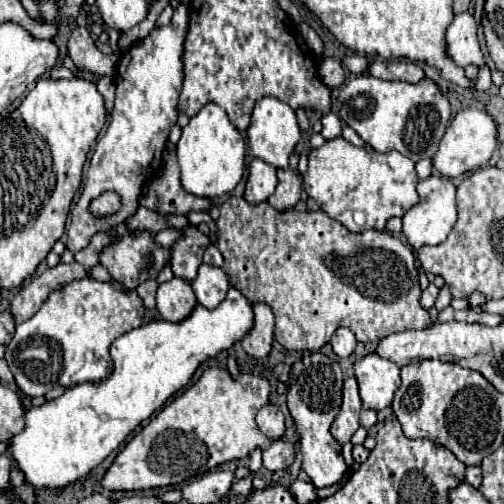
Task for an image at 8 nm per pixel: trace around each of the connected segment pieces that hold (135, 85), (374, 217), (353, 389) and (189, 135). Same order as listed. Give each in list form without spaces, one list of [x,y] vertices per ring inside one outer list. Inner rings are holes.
[[[178,6],[168,26],[154,26],[140,44],[132,46],[122,54],[116,70],[114,114],[106,134],[98,140],[96,150],[90,158],[82,196],[70,212],[66,232],[68,234],[66,248],[70,252],[86,248],[96,232],[104,232],[116,224],[122,224],[130,214],[134,214],[138,208],[136,198],[140,196],[150,172],[160,170],[164,144],[168,140],[172,124],[176,124],[178,118],[178,98],[184,80],[182,54],[186,32],[188,32],[188,8]],[[102,192],[120,194],[122,208],[116,214],[94,216],[90,212],[90,202],[98,198]]]
[[[342,136],[324,142],[308,156],[310,164],[304,174],[306,194],[334,220],[352,232],[384,230],[388,218],[402,216],[410,206],[420,202],[416,194],[414,162],[400,152],[378,154],[358,148]]]
[[[352,376],[344,382],[340,414],[332,422],[332,436],[342,446],[342,456],[348,466],[354,464],[352,434],[360,428],[360,418],[358,418],[360,410],[362,410],[362,404],[360,404],[360,396],[358,396],[358,384],[356,384],[356,378]]]
[[[210,102],[190,118],[188,126],[182,128],[182,136],[176,146],[176,158],[180,166],[182,188],[194,196],[216,198],[232,192],[240,182],[246,162],[246,142],[230,124],[226,112],[218,104]]]

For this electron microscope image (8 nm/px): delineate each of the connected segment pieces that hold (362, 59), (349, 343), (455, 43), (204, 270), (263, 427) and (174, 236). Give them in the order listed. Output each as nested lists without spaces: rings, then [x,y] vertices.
[[[350,54],[344,58],[344,66],[352,72],[352,74],[366,74],[370,60],[366,56],[358,56],[358,54]]]
[[[338,328],[338,330],[334,332],[330,344],[332,344],[332,350],[334,350],[336,356],[346,358],[346,356],[350,356],[350,354],[354,352],[354,348],[356,348],[358,342],[356,342],[356,336],[352,334],[352,330],[348,330],[348,328]]]
[[[462,12],[454,16],[452,24],[446,30],[446,54],[460,68],[466,68],[470,64],[486,66],[486,60],[478,46],[476,22],[472,14]]]
[[[202,264],[198,268],[196,280],[192,282],[192,288],[194,288],[194,294],[198,298],[198,304],[212,310],[226,298],[230,282],[228,282],[228,276],[224,274],[222,268]]]
[[[268,404],[264,406],[258,416],[256,416],[256,422],[258,422],[258,428],[264,436],[268,436],[270,440],[280,440],[284,436],[284,414],[282,410],[276,406],[276,404]]]
[[[168,228],[168,230],[162,230],[162,232],[158,232],[156,236],[154,236],[154,240],[160,244],[160,246],[172,246],[178,238],[182,236],[182,232],[180,230],[176,230],[176,228]]]

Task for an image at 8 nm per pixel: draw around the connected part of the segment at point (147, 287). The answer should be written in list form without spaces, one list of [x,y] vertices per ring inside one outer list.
[[[146,280],[136,288],[136,294],[142,298],[146,308],[156,308],[156,280]]]

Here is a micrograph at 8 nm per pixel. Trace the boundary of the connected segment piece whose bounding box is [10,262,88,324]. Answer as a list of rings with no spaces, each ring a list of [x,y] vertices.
[[[78,262],[72,264],[58,264],[56,268],[48,268],[44,274],[36,276],[28,286],[24,286],[10,302],[10,312],[14,316],[16,324],[26,322],[32,318],[42,302],[48,298],[52,290],[62,288],[66,282],[86,278],[86,268],[80,266]]]

